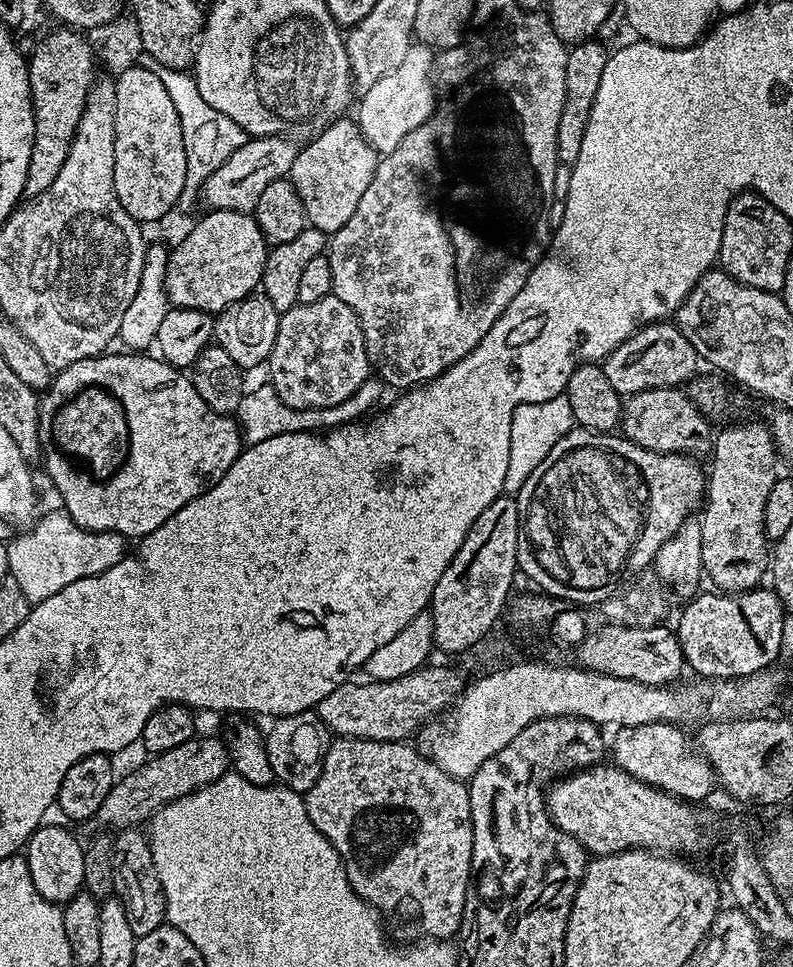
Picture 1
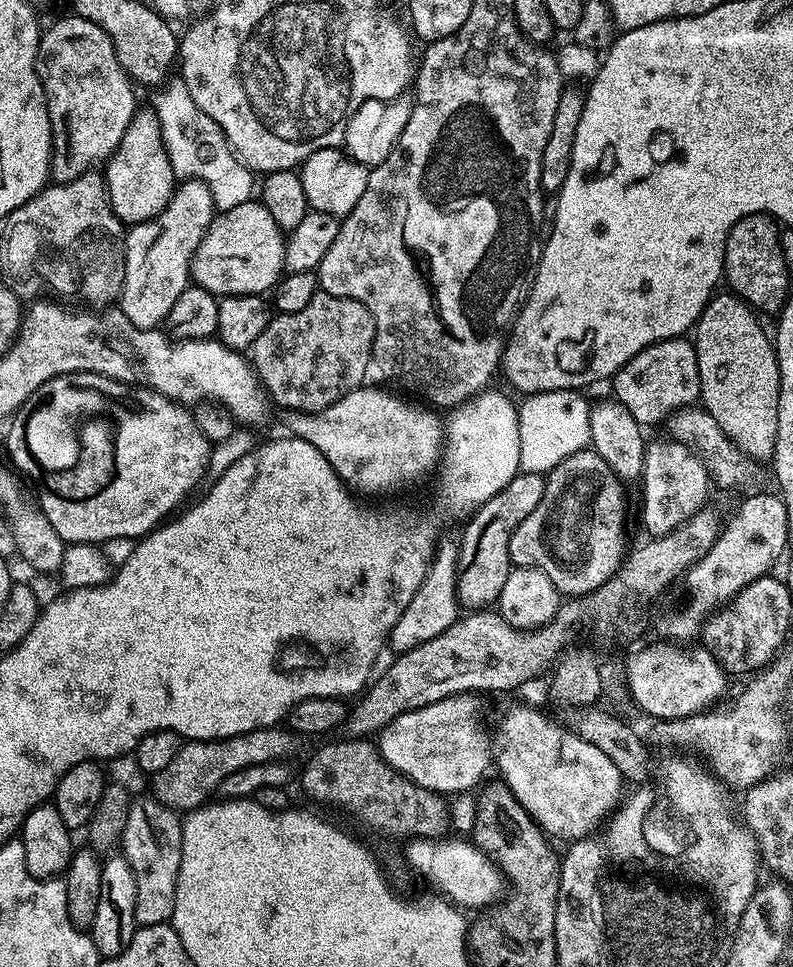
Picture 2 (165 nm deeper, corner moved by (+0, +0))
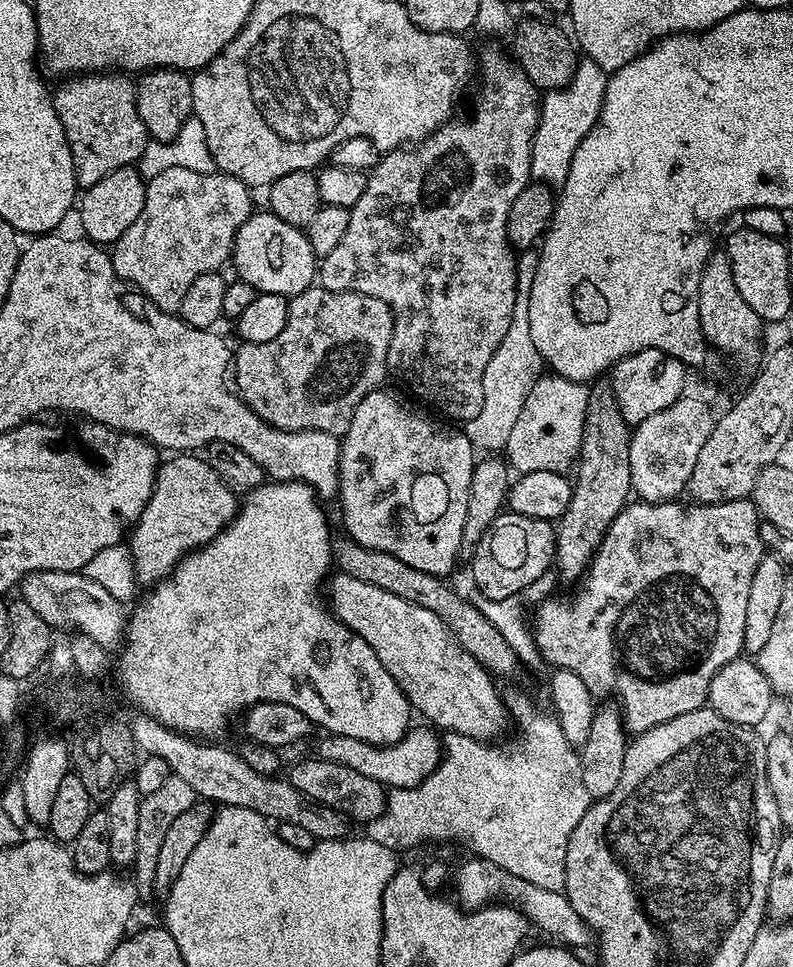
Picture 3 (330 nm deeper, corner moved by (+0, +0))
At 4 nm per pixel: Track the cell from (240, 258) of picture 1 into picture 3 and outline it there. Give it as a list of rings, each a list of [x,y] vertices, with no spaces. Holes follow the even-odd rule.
[[[270,210],[253,211],[236,231],[231,263],[236,263],[235,275],[255,288],[257,293],[269,292],[289,298],[313,287],[318,276],[318,257],[312,243],[301,229],[282,222]]]

